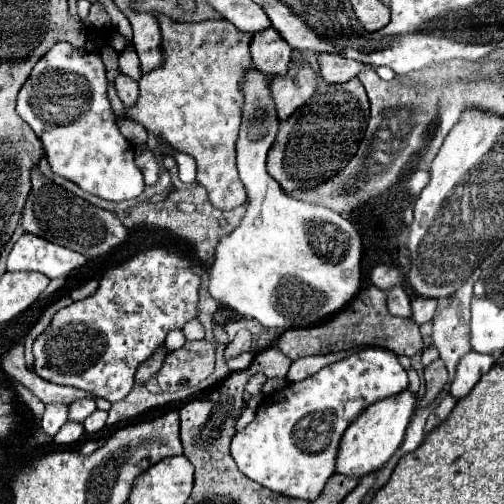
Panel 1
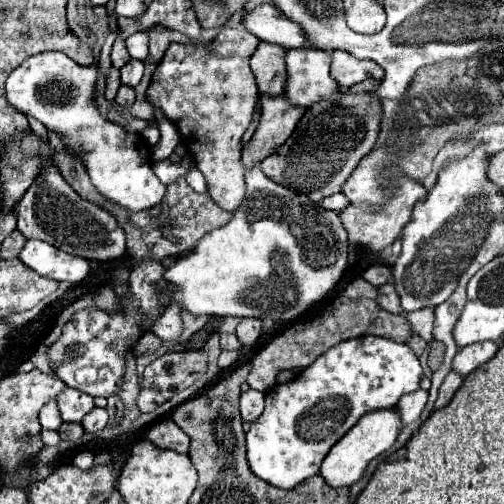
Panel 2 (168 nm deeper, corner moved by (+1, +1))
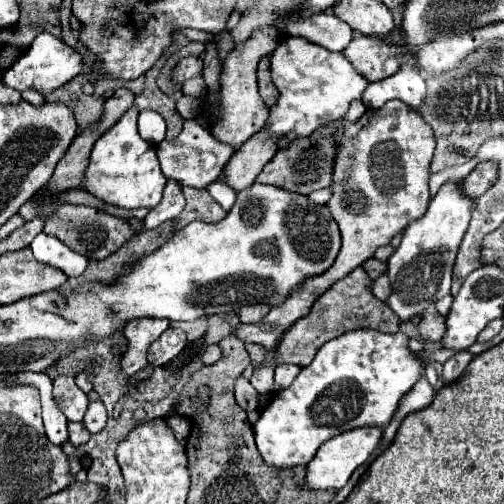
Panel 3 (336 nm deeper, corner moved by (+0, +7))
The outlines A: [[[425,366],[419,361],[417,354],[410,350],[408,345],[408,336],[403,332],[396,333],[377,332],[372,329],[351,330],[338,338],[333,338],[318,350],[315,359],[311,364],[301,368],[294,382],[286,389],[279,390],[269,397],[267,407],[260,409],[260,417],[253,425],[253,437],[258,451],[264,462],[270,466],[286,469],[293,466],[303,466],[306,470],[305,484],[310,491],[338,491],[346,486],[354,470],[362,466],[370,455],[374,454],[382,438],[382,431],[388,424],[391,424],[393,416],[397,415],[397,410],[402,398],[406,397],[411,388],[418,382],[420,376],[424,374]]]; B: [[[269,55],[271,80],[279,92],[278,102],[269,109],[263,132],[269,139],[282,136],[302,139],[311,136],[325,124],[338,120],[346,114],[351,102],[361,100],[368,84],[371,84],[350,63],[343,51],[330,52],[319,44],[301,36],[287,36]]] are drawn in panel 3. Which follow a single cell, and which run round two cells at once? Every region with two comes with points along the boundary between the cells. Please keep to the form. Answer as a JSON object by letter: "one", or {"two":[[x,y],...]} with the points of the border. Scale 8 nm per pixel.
{"A":{"two":[[382,429],[377,426],[366,426],[337,433],[330,437],[315,452],[305,466]]},"B":"one"}

